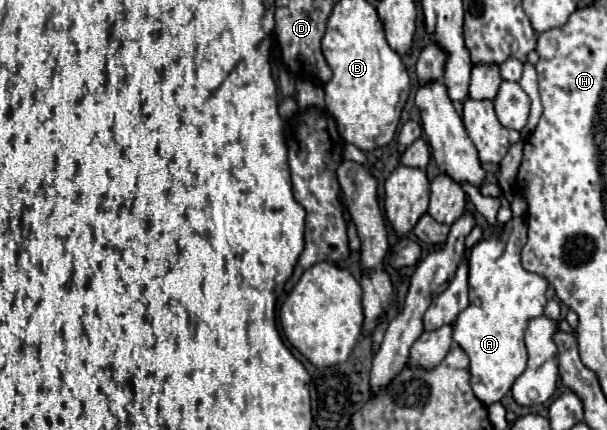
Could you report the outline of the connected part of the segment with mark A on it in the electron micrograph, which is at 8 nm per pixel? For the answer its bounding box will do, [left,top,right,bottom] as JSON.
[453,218,547,404]

